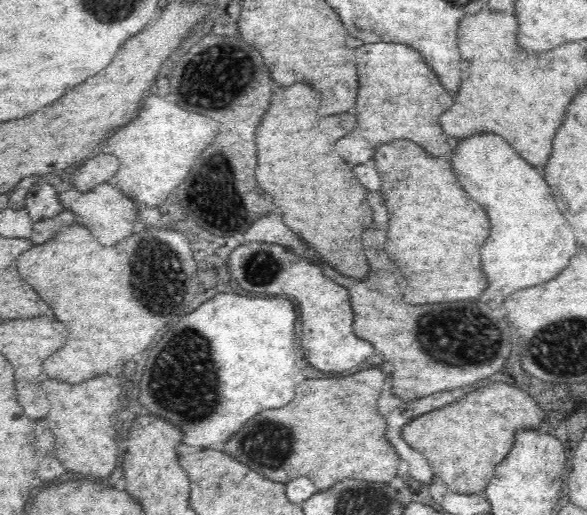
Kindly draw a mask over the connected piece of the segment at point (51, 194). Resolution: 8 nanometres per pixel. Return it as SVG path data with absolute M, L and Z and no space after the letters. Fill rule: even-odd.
M46 180L39 181L31 187L25 208L32 222L51 219L63 210L55 187L51 186Z

